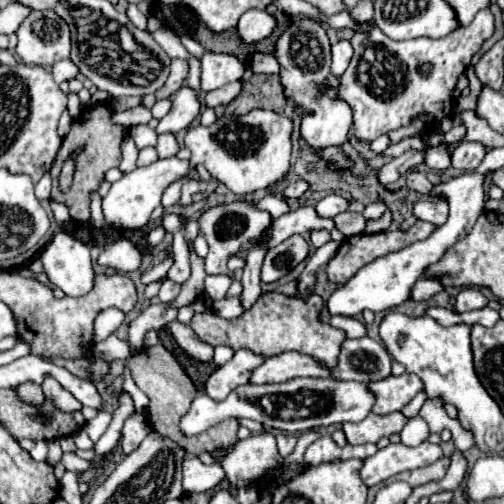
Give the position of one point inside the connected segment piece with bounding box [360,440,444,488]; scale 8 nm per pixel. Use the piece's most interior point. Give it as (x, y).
(395, 458)

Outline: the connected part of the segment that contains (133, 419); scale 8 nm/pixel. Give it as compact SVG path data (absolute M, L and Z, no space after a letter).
M130 414L128 420L124 422L124 428L122 428L122 448L124 448L124 454L136 450L140 446L140 442L150 434L150 426L148 426L148 420L146 416L142 414Z

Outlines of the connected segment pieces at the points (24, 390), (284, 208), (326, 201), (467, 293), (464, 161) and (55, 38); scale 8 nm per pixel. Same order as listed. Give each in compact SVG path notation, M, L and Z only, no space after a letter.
M24 382L18 386L18 392L20 392L20 398L22 400L28 400L30 404L40 404L40 400L44 400L44 394L42 394L42 386L40 384L34 384L34 382Z
M268 194L268 196L260 198L260 200L256 200L254 206L256 206L258 210L266 210L272 218L282 216L282 214L288 212L288 204L286 204L286 200L284 200L282 196L274 196L274 194Z
M330 194L326 198L322 198L318 204L316 204L316 212L318 216L322 218L334 218L336 214L344 212L348 208L348 200L338 196L338 194Z
M464 288L456 296L456 312L470 312L470 310L480 310L488 304L486 296L478 288Z
M462 142L456 152L452 154L452 166L460 170L472 170L478 168L480 160L484 158L486 148L478 142Z
M52 10L30 12L16 34L16 56L26 64L52 66L70 56L68 24Z

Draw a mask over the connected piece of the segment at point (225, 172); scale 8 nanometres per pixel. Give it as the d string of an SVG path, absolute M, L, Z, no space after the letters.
M252 110L242 116L222 116L210 126L190 126L184 146L192 152L192 164L202 164L218 182L242 196L268 188L288 174L292 152L290 132L292 120L286 116L272 110Z

